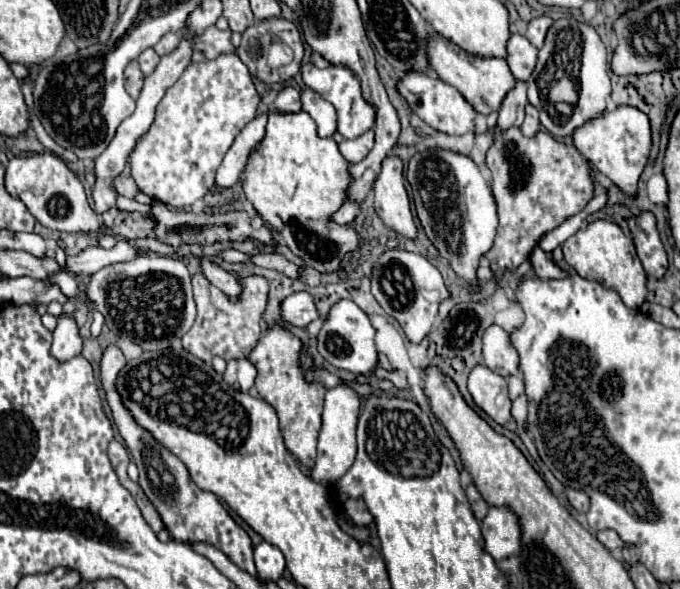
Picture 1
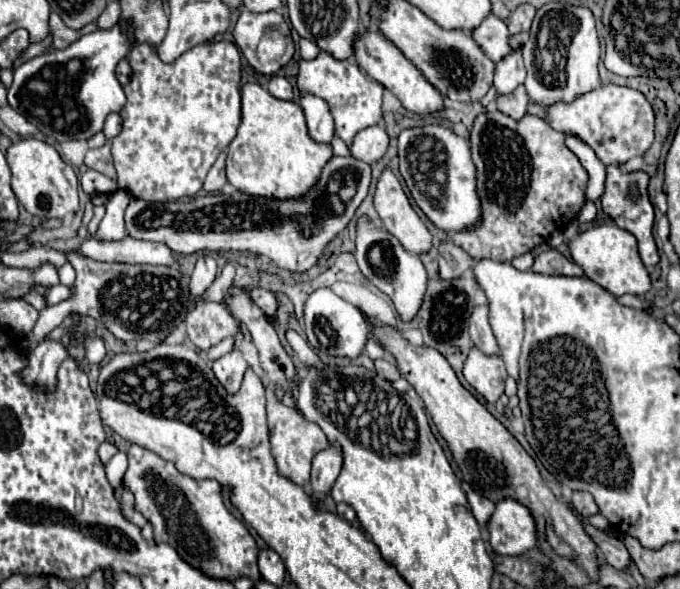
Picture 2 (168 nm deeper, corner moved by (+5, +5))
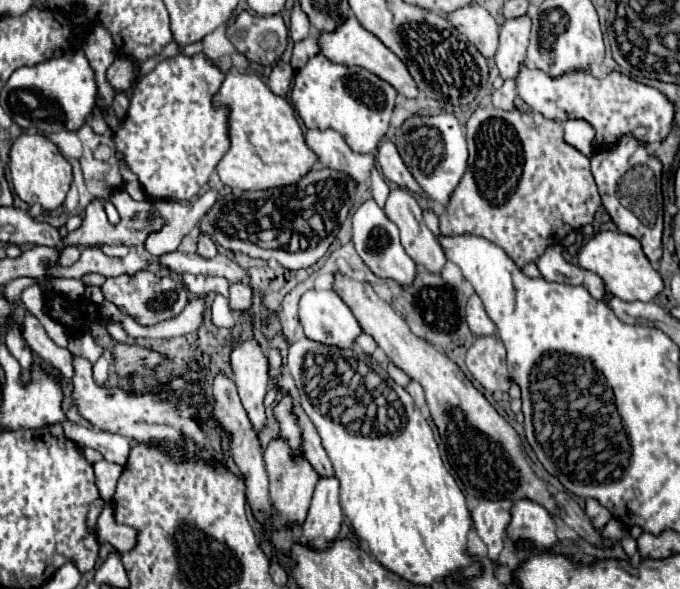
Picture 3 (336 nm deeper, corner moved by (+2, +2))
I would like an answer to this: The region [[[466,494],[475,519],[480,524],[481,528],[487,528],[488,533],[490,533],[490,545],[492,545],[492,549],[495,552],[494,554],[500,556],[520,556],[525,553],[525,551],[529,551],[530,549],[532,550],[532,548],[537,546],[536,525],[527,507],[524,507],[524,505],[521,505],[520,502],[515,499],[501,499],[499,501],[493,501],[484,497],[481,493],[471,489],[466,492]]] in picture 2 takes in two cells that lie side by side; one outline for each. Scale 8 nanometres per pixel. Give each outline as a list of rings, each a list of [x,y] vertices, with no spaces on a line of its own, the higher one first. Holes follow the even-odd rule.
[[[471,489],[466,494],[475,519],[481,528],[486,528],[488,518],[496,507],[496,501],[490,500],[481,493]]]
[[[515,499],[496,501],[486,528],[494,554],[520,556],[537,546],[534,519],[528,508]]]

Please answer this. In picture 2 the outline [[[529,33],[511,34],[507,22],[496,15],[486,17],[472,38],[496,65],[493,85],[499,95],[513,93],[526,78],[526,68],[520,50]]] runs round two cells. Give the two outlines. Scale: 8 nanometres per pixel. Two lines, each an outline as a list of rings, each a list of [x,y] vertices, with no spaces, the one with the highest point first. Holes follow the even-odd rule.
[[[493,14],[486,17],[480,24],[480,28],[472,32],[472,38],[494,64],[504,60],[504,57],[515,50],[510,42],[511,33],[507,22]]]
[[[529,33],[511,34],[511,45],[515,49],[504,60],[496,63],[493,85],[499,95],[513,93],[519,85],[523,85],[526,78],[526,68],[520,50],[528,40]]]

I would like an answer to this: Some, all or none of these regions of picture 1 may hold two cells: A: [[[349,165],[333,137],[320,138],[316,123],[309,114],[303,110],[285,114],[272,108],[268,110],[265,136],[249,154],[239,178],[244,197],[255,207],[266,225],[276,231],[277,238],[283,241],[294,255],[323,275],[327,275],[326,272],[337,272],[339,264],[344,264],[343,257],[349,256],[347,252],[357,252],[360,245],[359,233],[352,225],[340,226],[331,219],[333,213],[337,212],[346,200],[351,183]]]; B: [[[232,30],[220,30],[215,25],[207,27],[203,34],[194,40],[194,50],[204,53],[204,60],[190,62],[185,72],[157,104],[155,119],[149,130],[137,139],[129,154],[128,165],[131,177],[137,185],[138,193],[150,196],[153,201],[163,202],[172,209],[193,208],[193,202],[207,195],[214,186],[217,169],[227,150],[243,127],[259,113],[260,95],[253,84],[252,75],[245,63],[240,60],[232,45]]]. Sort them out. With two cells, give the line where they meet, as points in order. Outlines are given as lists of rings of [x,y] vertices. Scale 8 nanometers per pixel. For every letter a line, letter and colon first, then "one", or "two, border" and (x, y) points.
A: one
B: two, border (235, 51), (219, 53), (212, 59), (205, 58)

